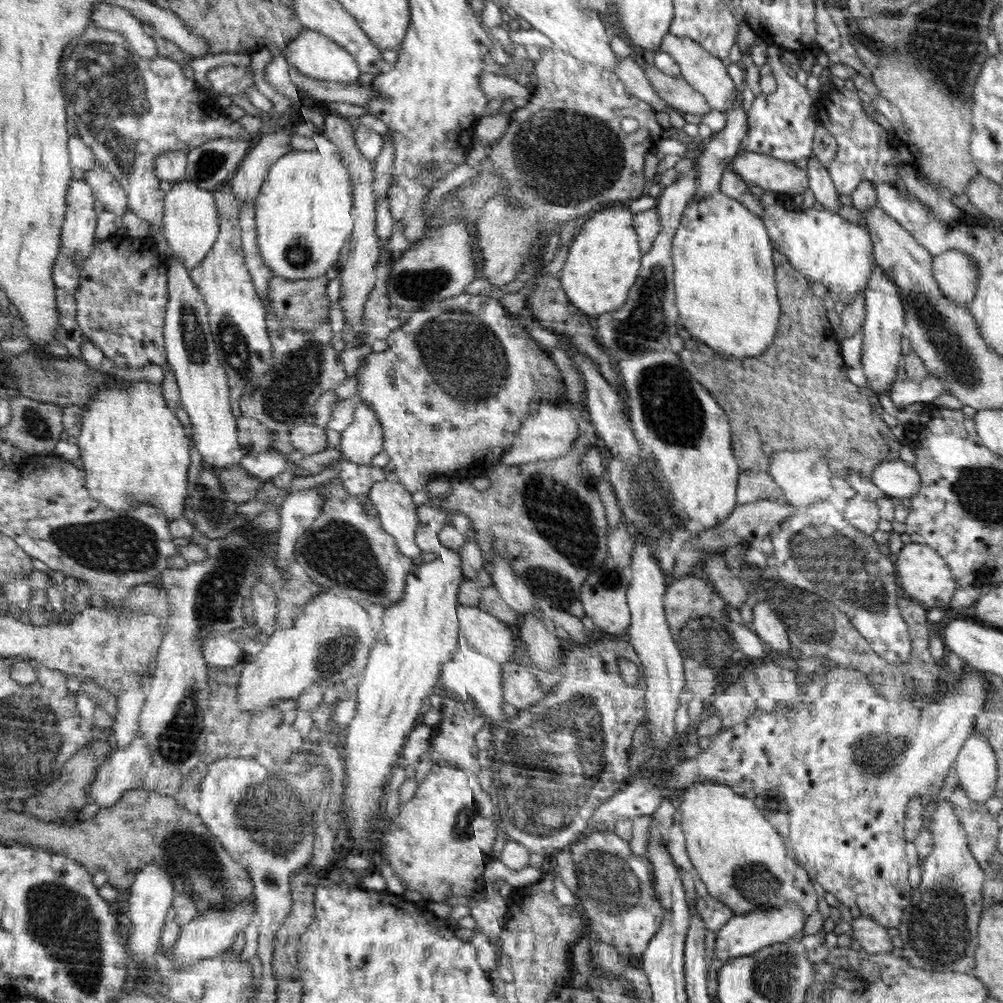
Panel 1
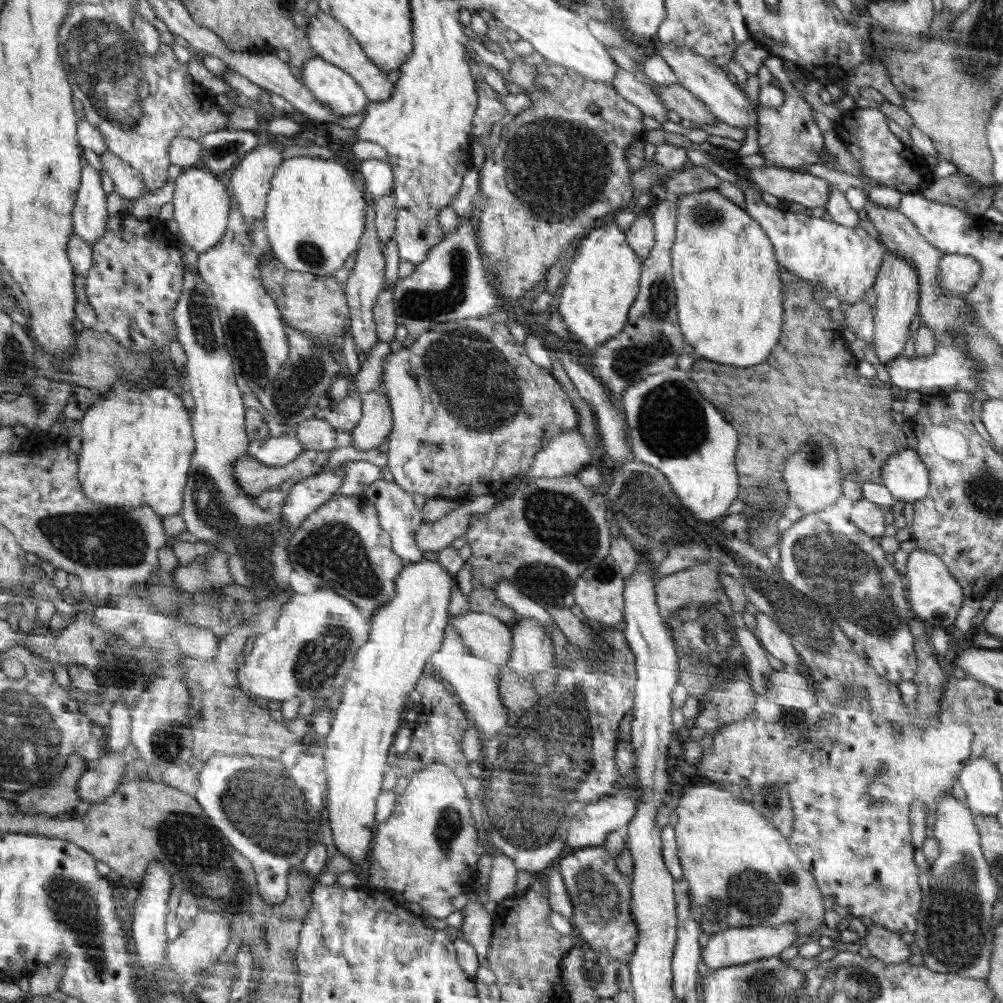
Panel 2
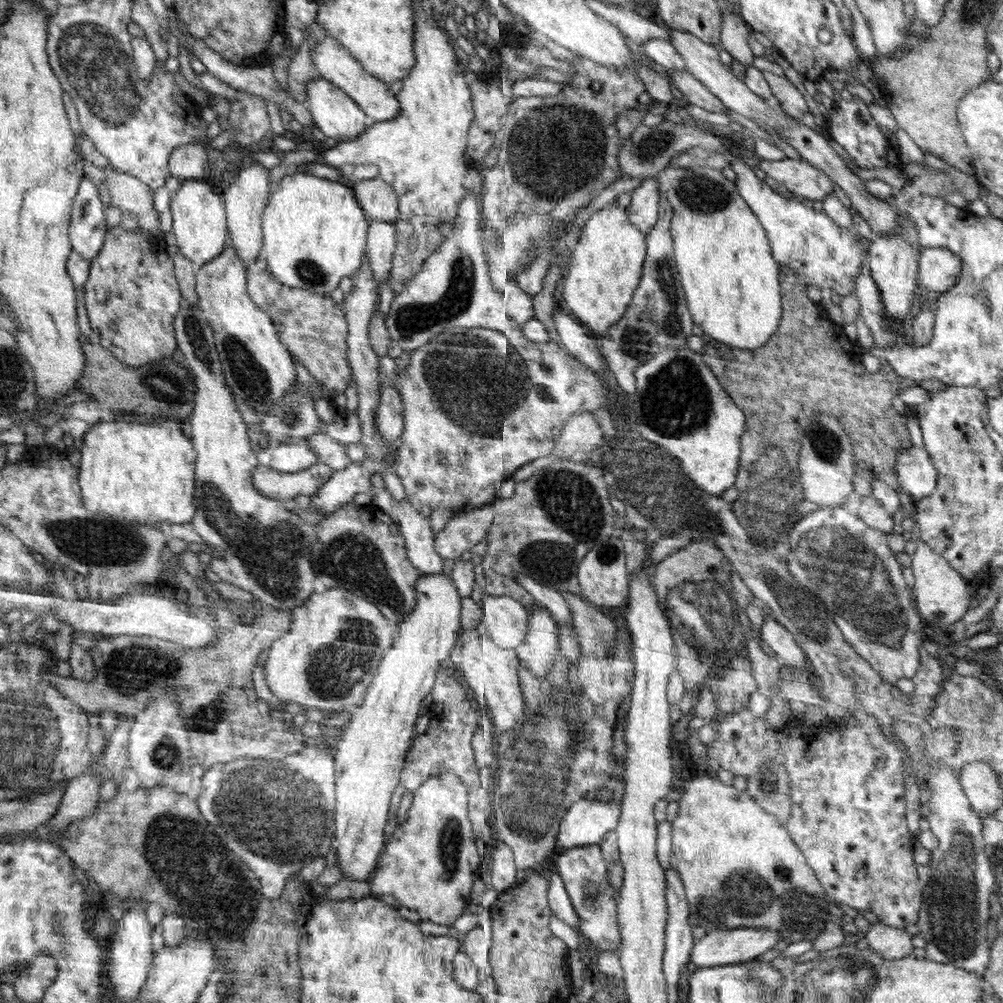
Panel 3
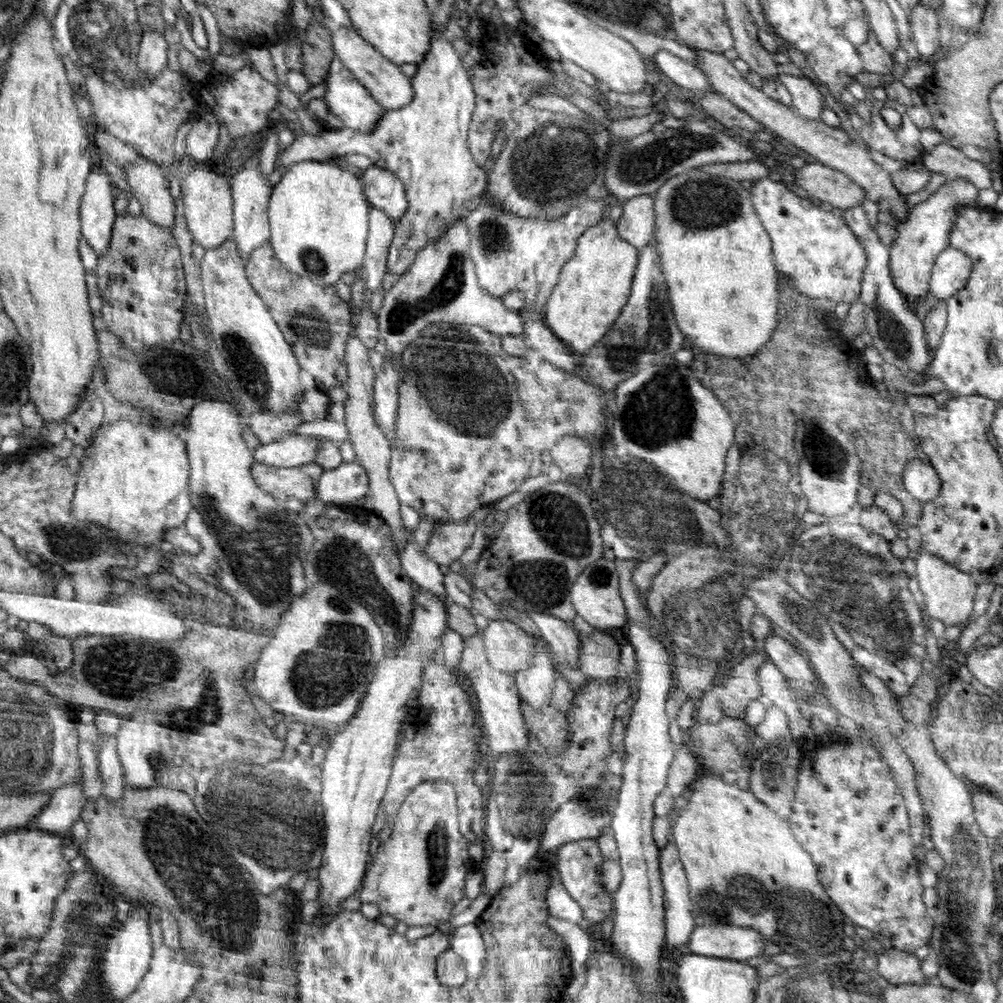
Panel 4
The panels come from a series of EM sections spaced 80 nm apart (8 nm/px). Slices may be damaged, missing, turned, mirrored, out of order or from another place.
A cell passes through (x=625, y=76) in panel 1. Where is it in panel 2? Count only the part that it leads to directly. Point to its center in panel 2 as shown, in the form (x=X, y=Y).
(x=633, y=90)

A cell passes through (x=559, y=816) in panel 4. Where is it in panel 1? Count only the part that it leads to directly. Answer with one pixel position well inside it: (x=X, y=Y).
(x=848, y=768)

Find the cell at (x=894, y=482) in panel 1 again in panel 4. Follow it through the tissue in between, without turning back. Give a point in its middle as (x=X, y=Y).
(x=923, y=482)

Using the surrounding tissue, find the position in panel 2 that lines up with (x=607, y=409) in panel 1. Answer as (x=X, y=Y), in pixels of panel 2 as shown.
(x=612, y=435)

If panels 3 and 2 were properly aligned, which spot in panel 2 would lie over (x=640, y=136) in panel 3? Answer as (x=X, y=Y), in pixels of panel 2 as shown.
(x=640, y=159)

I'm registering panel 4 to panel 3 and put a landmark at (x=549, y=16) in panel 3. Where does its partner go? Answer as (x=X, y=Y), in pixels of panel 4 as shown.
(x=553, y=29)

